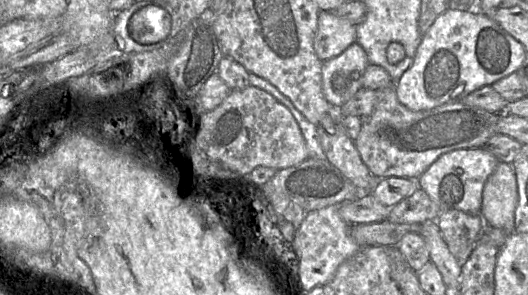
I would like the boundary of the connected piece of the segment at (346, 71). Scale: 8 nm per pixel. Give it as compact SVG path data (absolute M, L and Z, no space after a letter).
M356 42L337 57L322 64L322 91L325 99L341 107L363 85L363 75L369 65L365 50Z

